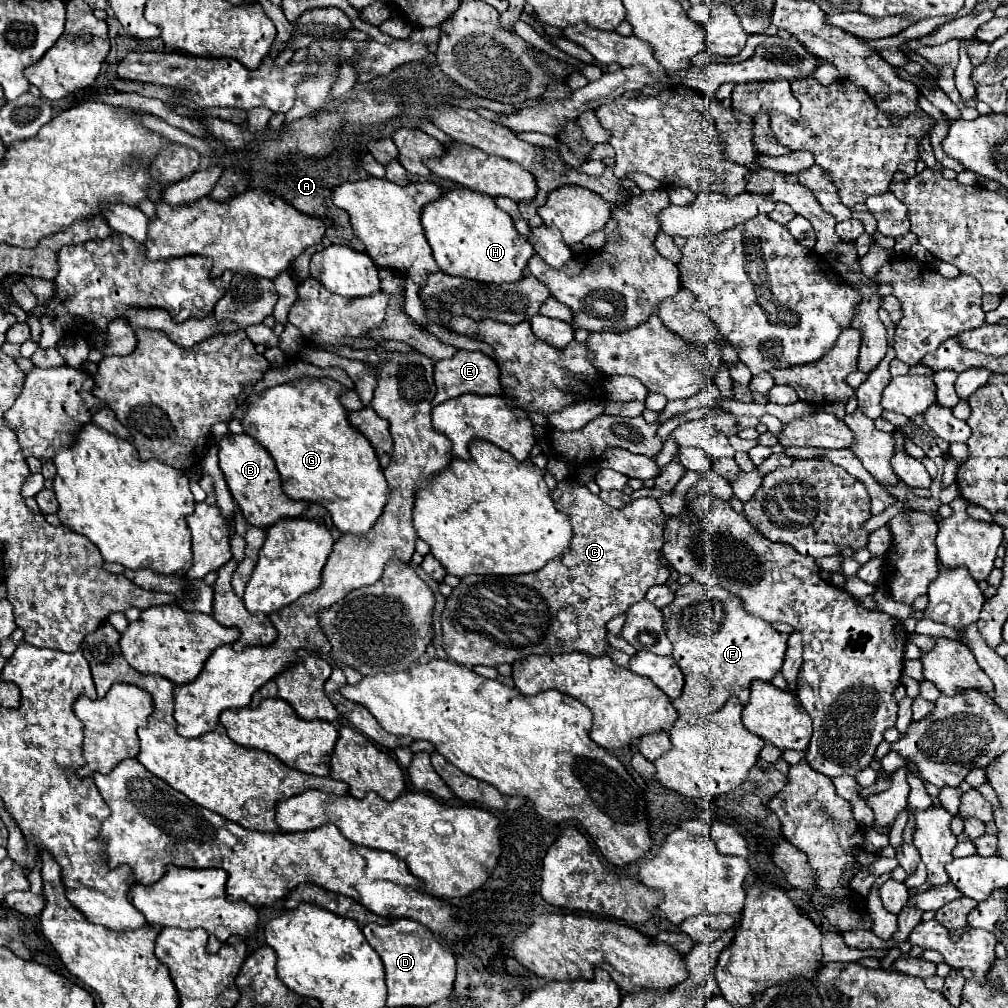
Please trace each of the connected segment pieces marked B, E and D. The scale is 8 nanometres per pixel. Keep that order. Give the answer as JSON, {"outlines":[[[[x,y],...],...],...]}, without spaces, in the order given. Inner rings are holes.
{"outlines":[[[[245,433],[225,435],[221,439],[219,467],[223,471],[223,477],[227,481],[227,487],[233,499],[239,503],[241,513],[255,527],[267,529],[269,525],[277,523],[281,517],[301,517],[309,505],[307,501],[293,501],[283,493],[281,483],[279,483],[279,473],[275,469],[275,463],[271,461],[271,455]]],[[[457,351],[451,359],[441,359],[435,363],[435,385],[437,395],[433,399],[433,405],[439,405],[447,399],[453,399],[463,393],[475,393],[475,395],[501,395],[499,385],[499,367],[497,363],[483,355],[481,351]]],[[[395,919],[389,925],[369,923],[363,927],[363,935],[369,945],[379,953],[385,965],[385,981],[387,981],[387,1007],[429,1007],[431,1003],[449,997],[455,981],[455,957],[435,939],[435,935],[419,921],[413,919]]]]}

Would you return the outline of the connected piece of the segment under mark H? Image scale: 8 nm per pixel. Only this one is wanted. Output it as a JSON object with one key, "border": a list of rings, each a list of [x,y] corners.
{"border":[[[471,189],[447,191],[423,209],[425,237],[443,273],[461,275],[481,283],[515,283],[523,279],[529,257],[535,253],[531,243],[513,225],[513,219],[495,207],[493,197]]]}

